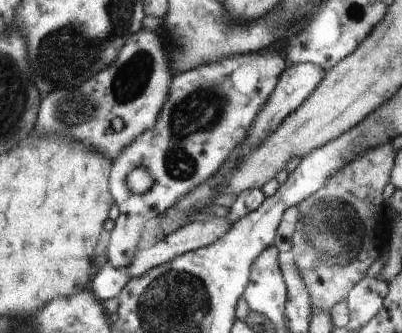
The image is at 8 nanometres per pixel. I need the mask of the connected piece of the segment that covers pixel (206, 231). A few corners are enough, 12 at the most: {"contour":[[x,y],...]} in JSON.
{"contour":[[225,216],[189,222],[137,251],[130,280],[175,256],[212,244],[229,228]]}

